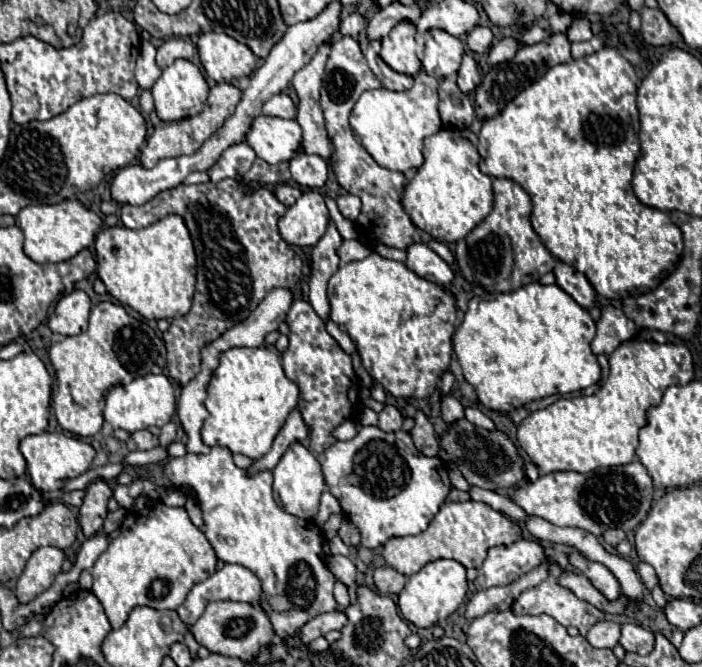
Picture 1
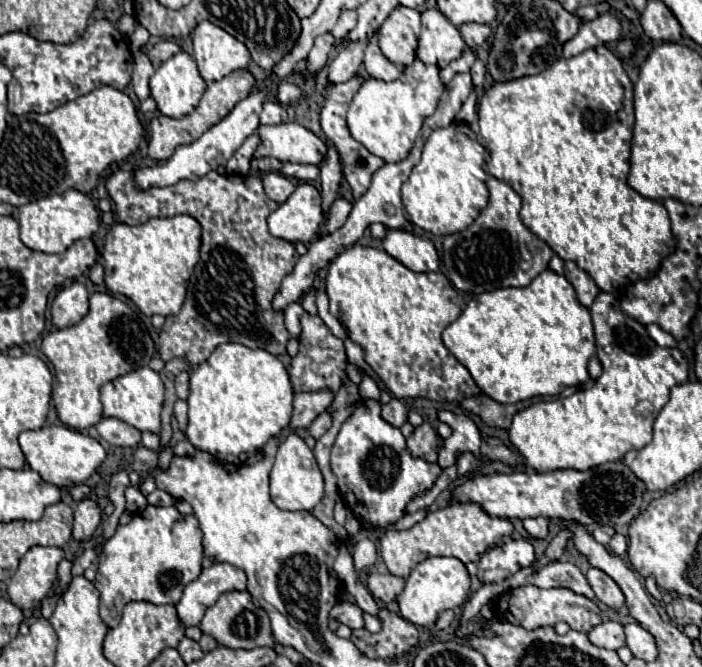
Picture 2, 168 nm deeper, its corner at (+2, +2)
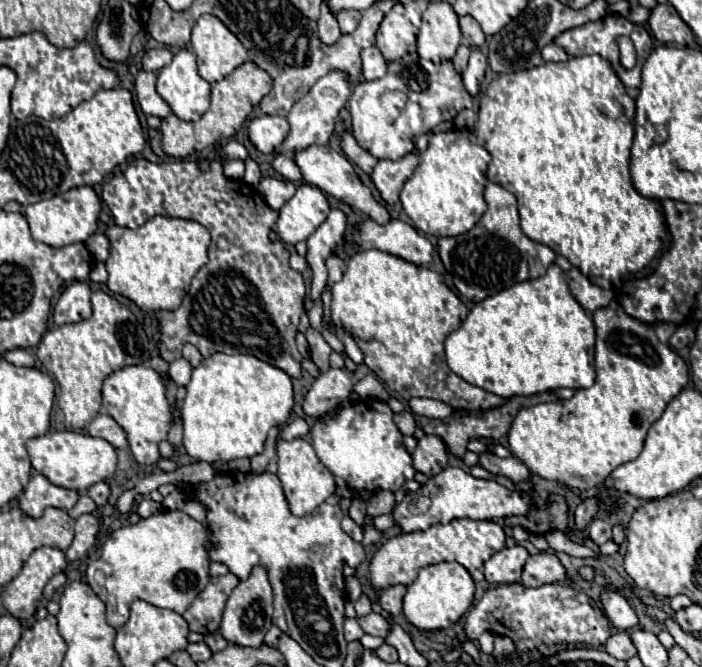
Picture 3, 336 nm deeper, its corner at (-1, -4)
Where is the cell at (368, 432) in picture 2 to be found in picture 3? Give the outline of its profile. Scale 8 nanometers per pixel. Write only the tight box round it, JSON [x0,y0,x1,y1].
[313,399,415,491]

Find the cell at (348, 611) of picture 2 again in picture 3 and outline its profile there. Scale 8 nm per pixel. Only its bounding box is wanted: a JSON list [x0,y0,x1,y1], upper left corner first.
[357,613,389,637]

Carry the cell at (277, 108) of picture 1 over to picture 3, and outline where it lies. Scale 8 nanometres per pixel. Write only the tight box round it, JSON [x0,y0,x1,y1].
[249,115,289,153]

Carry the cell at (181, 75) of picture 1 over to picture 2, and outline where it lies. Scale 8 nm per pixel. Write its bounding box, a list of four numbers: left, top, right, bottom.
[150,51,206,119]

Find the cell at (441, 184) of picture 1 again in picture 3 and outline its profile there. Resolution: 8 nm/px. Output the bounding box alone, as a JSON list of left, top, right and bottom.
[401,131,491,237]

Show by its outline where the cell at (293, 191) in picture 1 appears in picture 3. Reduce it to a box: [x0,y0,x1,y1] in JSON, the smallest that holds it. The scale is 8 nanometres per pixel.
[257,177,295,211]

